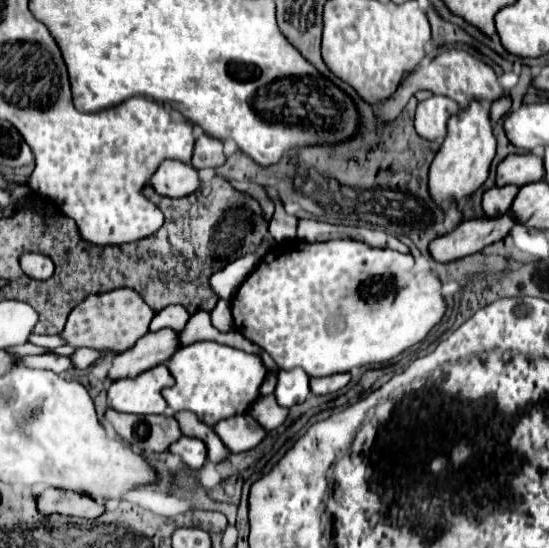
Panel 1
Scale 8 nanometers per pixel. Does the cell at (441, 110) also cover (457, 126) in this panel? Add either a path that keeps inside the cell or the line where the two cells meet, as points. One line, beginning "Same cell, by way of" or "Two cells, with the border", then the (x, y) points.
Two cells, with the border (440, 141), (446, 136), (447, 122), (456, 113), (459, 113), (460, 109)

